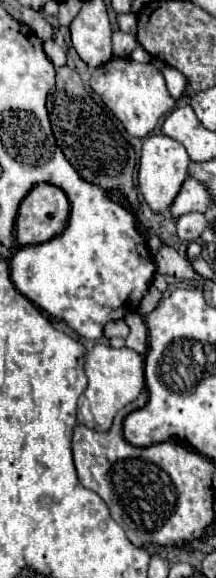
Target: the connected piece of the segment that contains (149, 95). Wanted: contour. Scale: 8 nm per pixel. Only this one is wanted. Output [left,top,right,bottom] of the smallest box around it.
[90,58,174,138]

